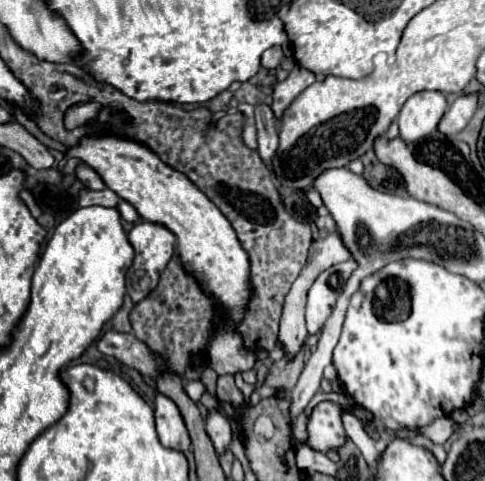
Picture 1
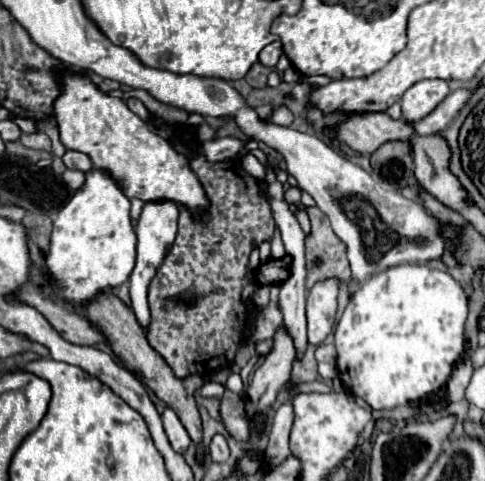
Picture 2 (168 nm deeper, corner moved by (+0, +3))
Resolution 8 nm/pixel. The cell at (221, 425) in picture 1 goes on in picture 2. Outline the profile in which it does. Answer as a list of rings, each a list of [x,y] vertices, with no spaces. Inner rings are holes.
[[[222,436],[212,438],[212,442],[210,442],[210,456],[212,456],[212,462],[226,462],[228,460],[230,450],[228,450],[226,438],[222,438]]]

